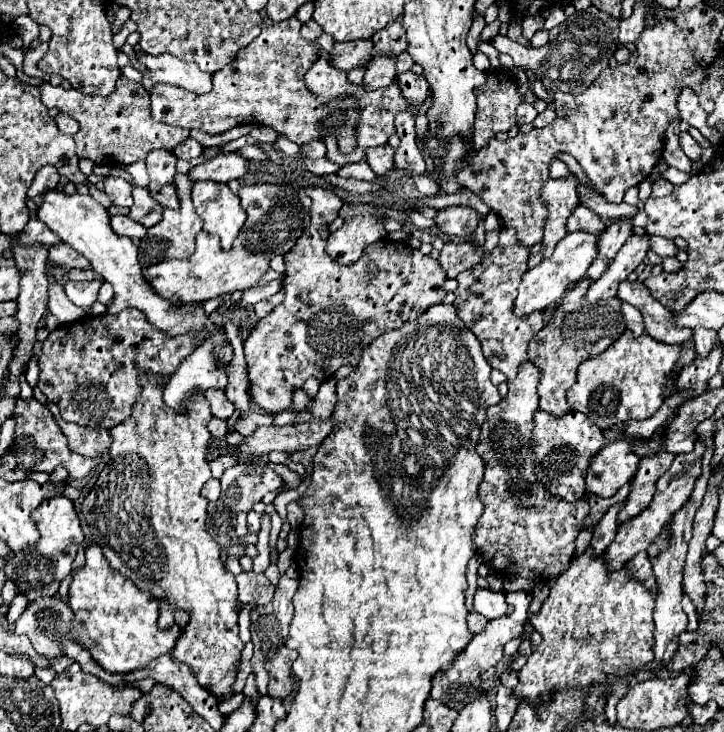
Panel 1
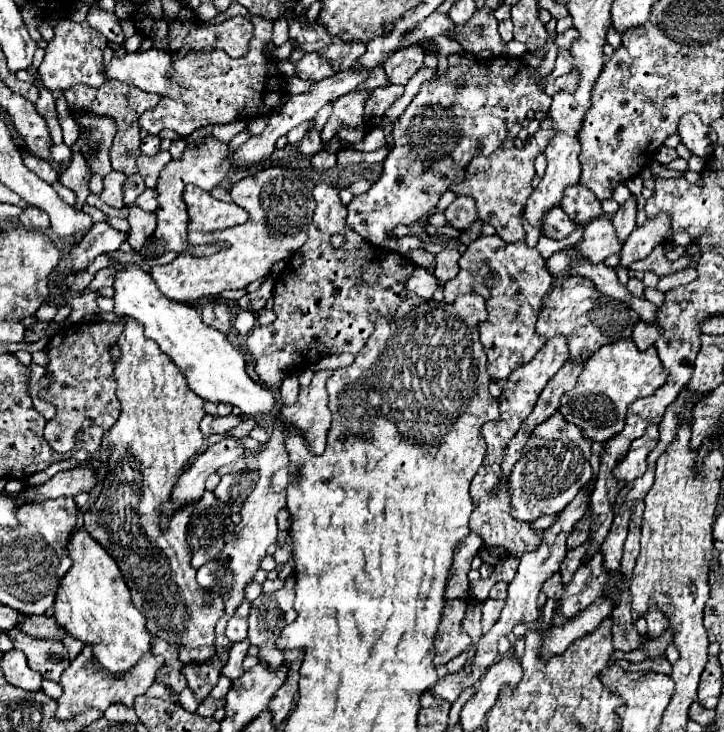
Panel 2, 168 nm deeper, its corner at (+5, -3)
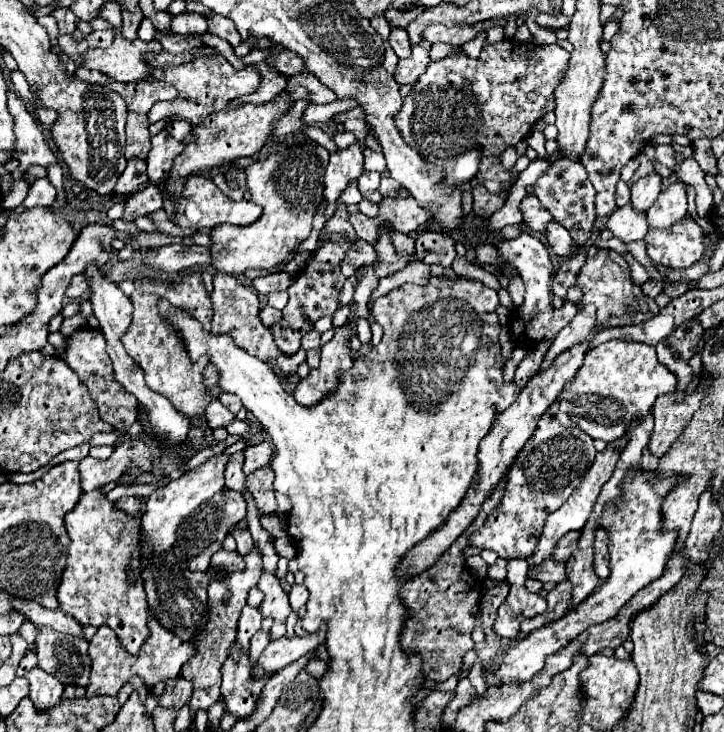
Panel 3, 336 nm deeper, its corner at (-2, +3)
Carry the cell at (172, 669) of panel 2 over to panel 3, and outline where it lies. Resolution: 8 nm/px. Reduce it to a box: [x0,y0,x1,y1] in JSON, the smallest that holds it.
[159,679,191,709]

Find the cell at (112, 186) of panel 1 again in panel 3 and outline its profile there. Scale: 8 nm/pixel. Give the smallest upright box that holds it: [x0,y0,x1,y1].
[115,157,147,195]

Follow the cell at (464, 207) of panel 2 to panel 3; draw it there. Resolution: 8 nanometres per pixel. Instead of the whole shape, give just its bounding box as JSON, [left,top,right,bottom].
[473,185,507,217]

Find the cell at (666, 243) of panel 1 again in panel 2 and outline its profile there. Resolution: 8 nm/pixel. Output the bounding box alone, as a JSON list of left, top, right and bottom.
[632,245,686,275]

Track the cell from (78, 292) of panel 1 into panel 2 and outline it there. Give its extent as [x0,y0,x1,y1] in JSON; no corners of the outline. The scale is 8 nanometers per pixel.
[88,269,112,291]

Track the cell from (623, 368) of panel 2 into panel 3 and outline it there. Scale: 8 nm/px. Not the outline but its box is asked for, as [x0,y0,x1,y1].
[559,339,677,443]

